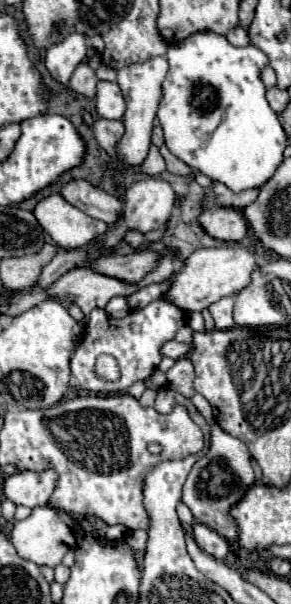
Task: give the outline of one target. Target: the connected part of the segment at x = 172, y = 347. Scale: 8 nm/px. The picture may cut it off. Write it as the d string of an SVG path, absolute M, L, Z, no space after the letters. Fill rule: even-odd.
M171 340L171 342L165 342L163 344L163 356L169 356L169 358L181 358L183 354L187 354L187 350L189 350L191 346L187 346L187 344L177 344L175 340Z

